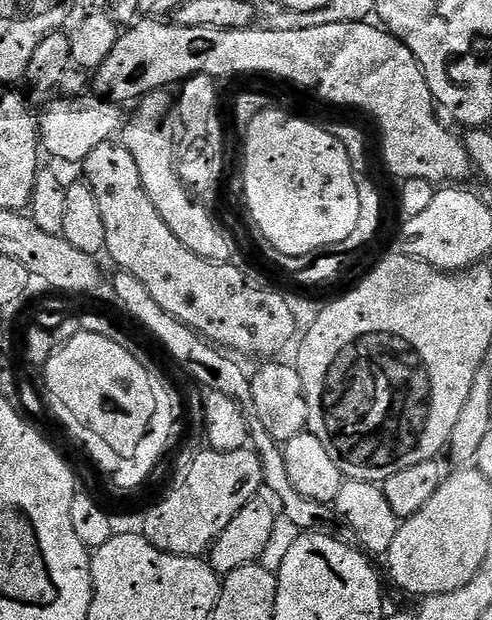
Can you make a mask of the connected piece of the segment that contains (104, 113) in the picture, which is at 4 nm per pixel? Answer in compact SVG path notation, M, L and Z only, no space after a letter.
M96 95L61 97L39 113L39 145L61 161L84 163L87 155L103 143L113 141L123 128L122 106Z

